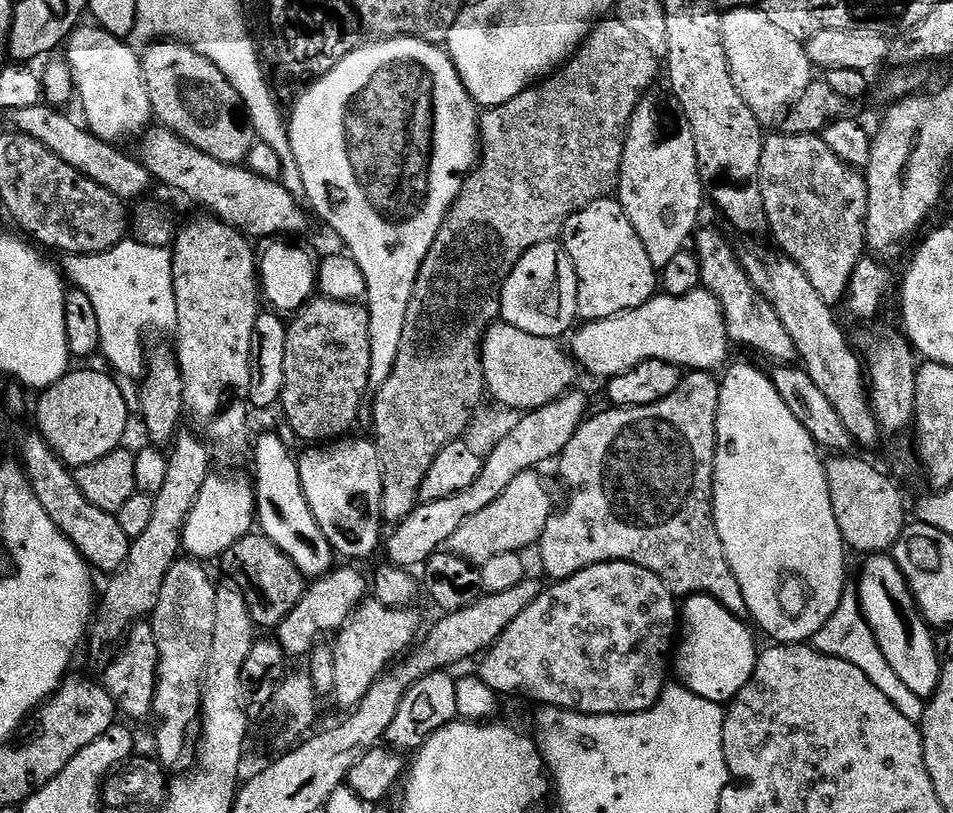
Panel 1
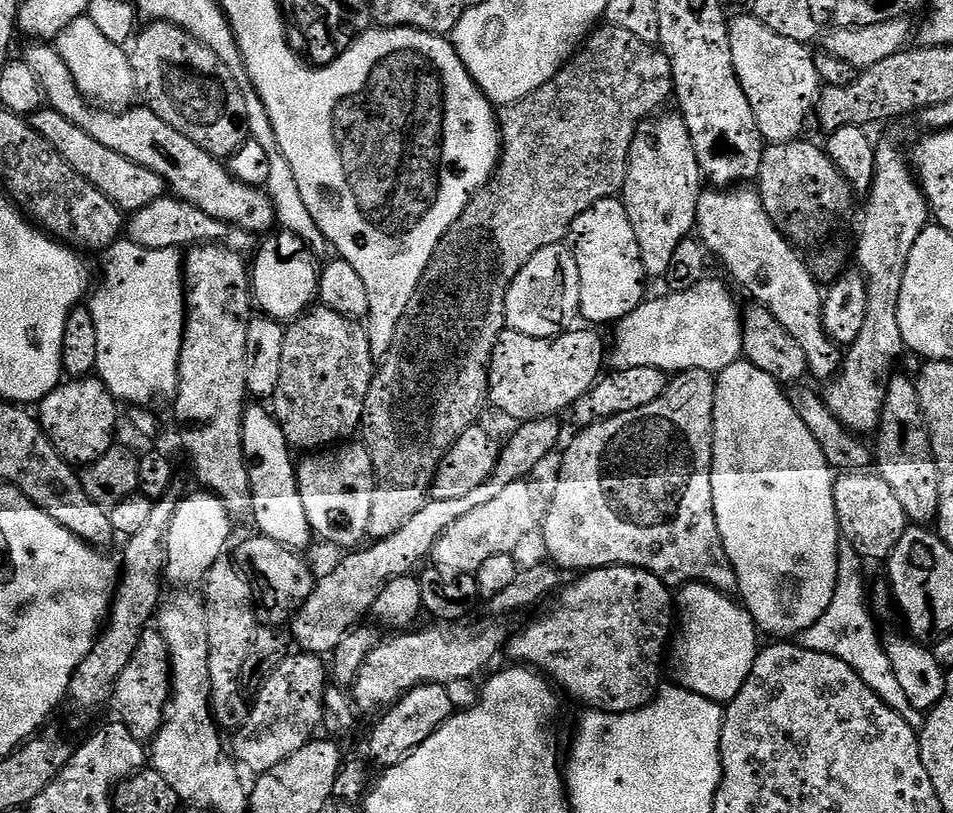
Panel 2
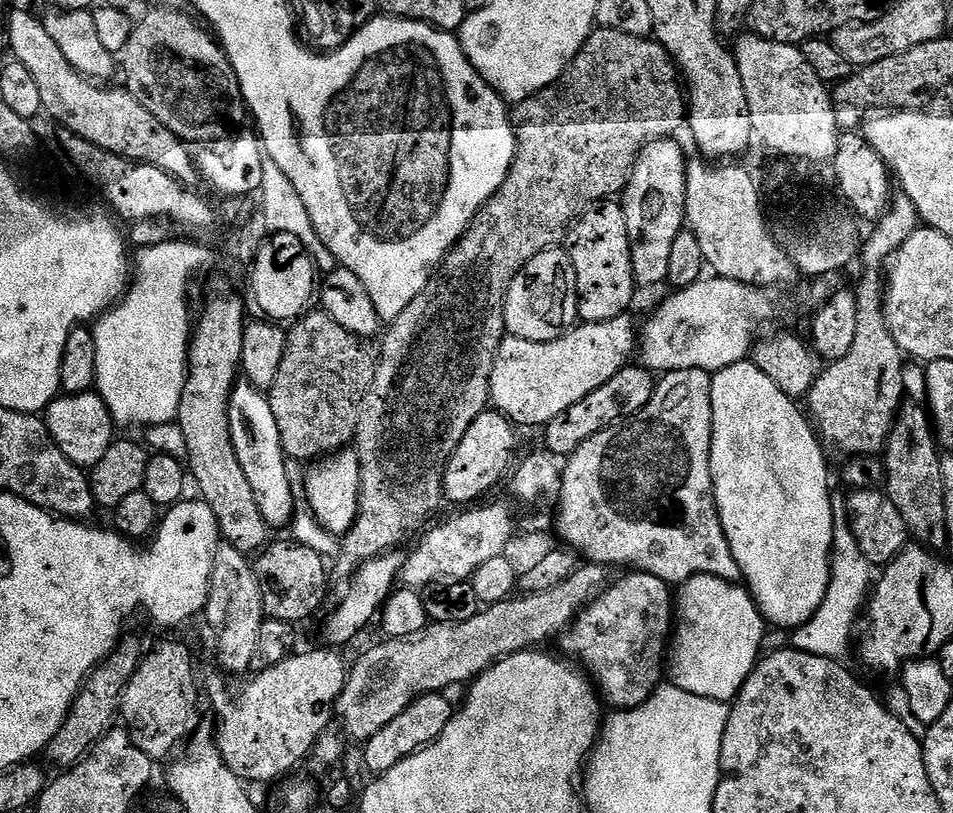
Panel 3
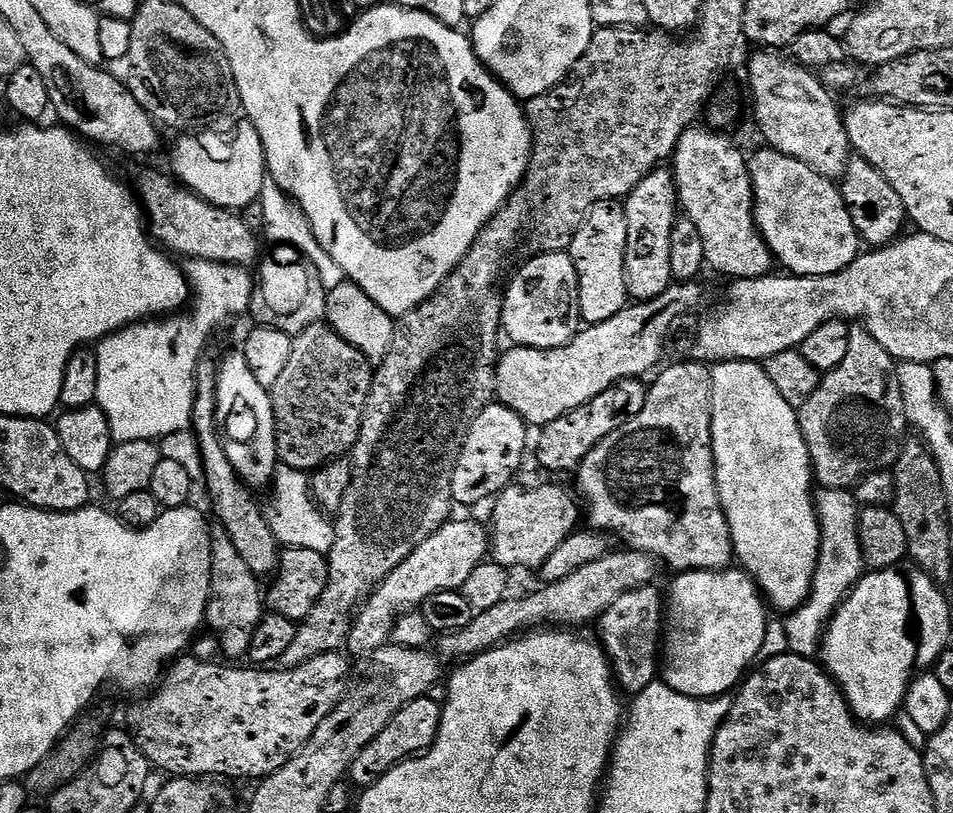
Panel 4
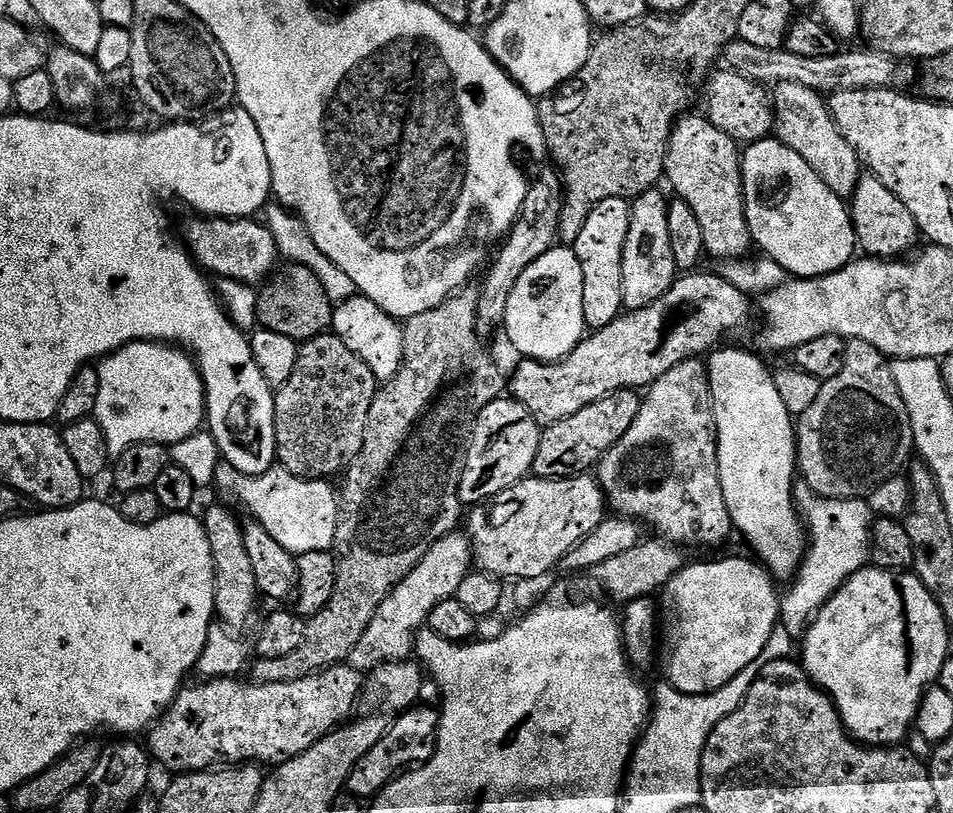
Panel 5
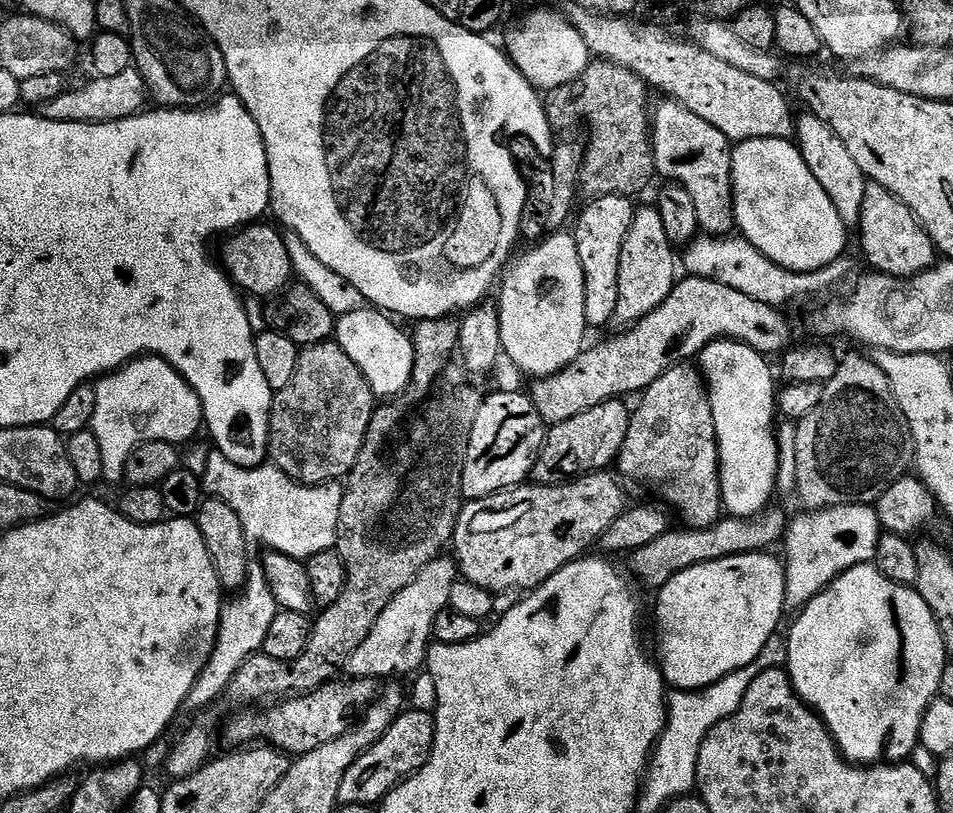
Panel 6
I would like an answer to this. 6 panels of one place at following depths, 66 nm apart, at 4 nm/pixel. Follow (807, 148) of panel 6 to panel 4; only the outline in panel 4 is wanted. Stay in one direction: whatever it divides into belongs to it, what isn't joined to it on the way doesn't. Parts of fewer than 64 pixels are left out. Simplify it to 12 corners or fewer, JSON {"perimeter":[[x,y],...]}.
{"perimeter":[[756,50],[763,143],[828,180],[848,169],[841,109],[813,71]]}

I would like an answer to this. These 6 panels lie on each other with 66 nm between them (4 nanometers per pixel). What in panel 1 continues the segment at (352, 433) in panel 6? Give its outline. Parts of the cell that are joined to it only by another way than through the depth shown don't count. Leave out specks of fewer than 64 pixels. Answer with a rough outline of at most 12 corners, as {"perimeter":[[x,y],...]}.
{"perimeter":[[363,303],[291,317],[279,407],[304,442],[344,438],[370,392]]}

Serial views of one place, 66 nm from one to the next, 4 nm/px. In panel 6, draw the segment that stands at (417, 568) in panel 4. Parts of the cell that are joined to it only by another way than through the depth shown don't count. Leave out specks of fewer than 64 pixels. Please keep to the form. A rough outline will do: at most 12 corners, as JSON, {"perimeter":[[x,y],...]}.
{"perimeter":[[430,561],[378,614],[347,675],[419,673],[458,569]]}

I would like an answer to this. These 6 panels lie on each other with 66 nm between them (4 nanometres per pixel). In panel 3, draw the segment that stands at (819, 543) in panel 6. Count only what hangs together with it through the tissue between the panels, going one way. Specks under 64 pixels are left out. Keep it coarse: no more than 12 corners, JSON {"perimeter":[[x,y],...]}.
{"perimeter":[[837,523],[822,606],[791,647],[843,661],[874,568]]}

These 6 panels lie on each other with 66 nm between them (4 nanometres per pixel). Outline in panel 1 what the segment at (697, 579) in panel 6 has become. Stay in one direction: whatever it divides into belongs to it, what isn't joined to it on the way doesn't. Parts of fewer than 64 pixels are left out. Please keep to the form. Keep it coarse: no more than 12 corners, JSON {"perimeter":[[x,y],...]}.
{"perimeter":[[713,596],[682,604],[674,676],[727,705],[750,682],[753,629]]}

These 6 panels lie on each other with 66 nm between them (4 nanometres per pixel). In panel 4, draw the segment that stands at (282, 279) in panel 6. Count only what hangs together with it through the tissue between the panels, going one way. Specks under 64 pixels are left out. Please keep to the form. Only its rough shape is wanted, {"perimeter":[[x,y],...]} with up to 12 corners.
{"perimeter":[[167,171],[134,183],[151,235],[177,257],[251,269],[259,235]]}

